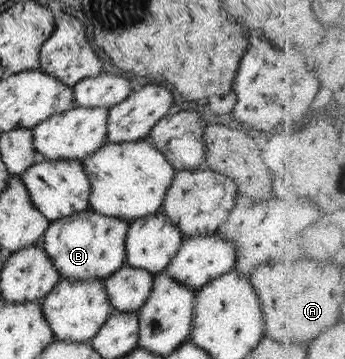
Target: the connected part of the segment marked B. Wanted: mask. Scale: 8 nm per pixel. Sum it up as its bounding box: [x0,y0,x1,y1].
[40,208,128,280]

